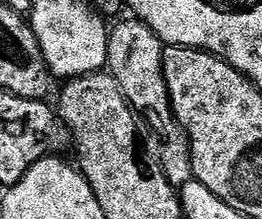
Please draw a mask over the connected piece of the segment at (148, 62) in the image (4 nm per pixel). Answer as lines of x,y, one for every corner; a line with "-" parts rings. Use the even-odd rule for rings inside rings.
130,19
120,20
119,26
112,28
107,35
106,72
121,87
125,99
132,109
155,132
159,145
163,148
161,168
169,183
181,187
193,180
193,159
191,158
191,141
187,132
179,125
169,99
169,87
163,74
163,40
157,36
143,21

